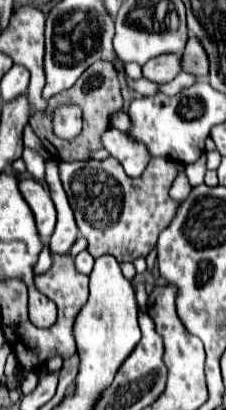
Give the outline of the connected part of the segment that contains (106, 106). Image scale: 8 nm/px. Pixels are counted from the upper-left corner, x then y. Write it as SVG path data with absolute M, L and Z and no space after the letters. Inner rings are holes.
M94 62L92 66L88 66L88 70L84 70L84 74L76 80L76 84L56 96L52 96L48 100L50 106L60 106L64 102L74 102L78 106L82 106L82 112L88 112L88 120L84 118L84 128L82 128L82 134L80 138L74 138L74 140L60 140L52 134L52 126L50 122L46 122L44 118L46 116L32 116L30 118L30 126L34 128L36 136L42 140L42 144L46 146L46 150L56 158L60 160L66 160L66 162L72 162L72 160L88 160L90 158L90 152L92 150L100 150L102 148L102 134L110 128L110 122L112 122L112 116L116 112L120 112L124 108L124 100L122 100L122 94L120 94L120 82L116 78L116 68L112 66L112 62Z

